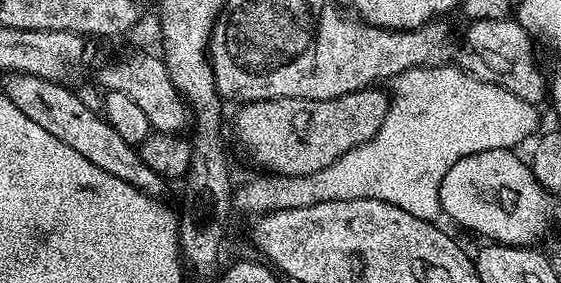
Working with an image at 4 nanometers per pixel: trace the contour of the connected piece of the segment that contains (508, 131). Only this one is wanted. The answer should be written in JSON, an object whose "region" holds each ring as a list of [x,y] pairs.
{"region":[[[454,63],[407,69],[391,78],[391,85],[388,114],[380,130],[369,141],[346,151],[342,159],[330,163],[330,167],[317,173],[305,177],[277,176],[268,179],[272,181],[250,182],[244,189],[244,205],[252,215],[273,213],[275,209],[310,207],[323,201],[378,199],[382,203],[394,203],[394,207],[402,207],[402,211],[410,211],[410,215],[418,219],[435,222],[436,216],[440,217],[442,213],[439,188],[442,187],[443,176],[454,163],[476,152],[515,150],[528,136],[531,138],[537,132],[536,124],[540,121],[536,114],[537,106],[518,99],[518,95],[510,95],[510,91],[494,83],[471,77],[465,69],[459,69]]]}

